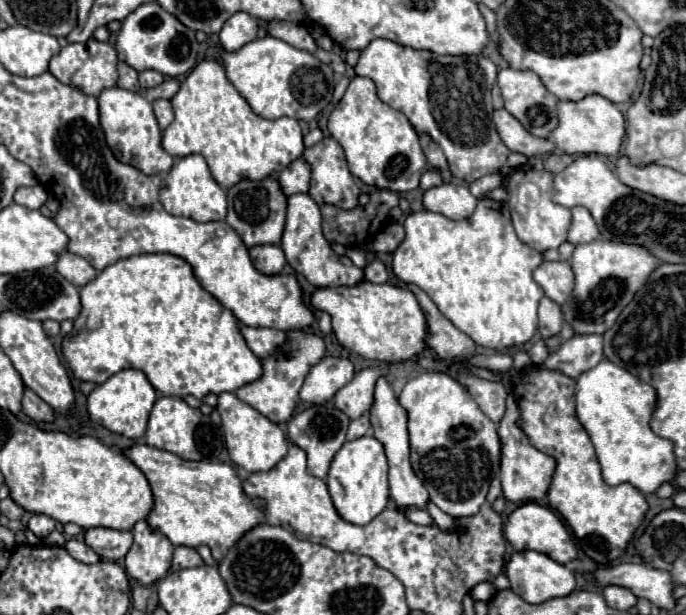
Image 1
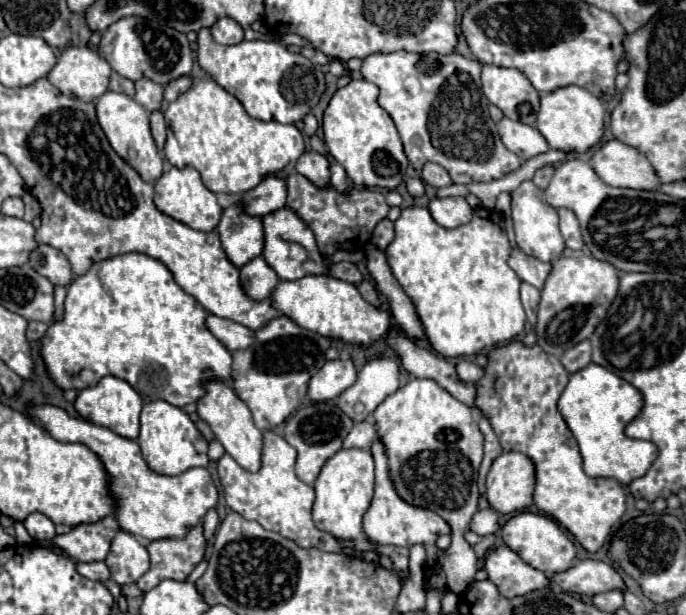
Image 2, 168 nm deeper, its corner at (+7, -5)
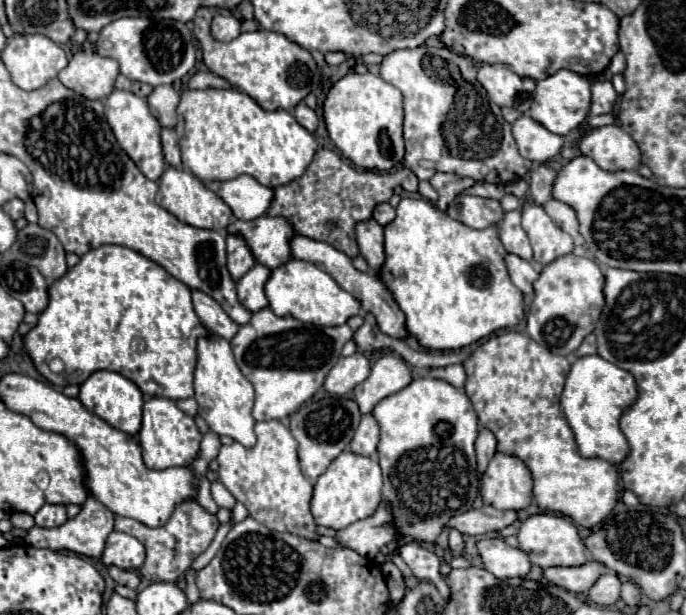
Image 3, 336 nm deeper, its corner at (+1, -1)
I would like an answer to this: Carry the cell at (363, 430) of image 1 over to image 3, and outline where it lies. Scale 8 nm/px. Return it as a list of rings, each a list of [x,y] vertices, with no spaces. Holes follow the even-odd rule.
[[[364,414],[360,420],[360,426],[350,442],[350,450],[360,456],[374,456],[376,444],[378,444],[378,424],[374,422],[372,414]]]

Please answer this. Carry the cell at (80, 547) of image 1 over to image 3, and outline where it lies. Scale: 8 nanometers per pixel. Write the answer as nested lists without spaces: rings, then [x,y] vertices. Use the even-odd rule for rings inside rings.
[[[110,566],[108,572],[110,572],[110,576],[114,578],[116,584],[124,584],[124,586],[128,586],[132,590],[136,590],[140,586],[140,576],[136,572],[132,572],[132,570],[120,570],[116,566]]]

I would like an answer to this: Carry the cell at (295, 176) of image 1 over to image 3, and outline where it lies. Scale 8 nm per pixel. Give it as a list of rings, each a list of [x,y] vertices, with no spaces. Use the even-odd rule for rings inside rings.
[[[240,176],[236,180],[224,182],[206,182],[206,188],[214,190],[232,210],[238,220],[254,220],[266,214],[266,206],[270,206],[270,188],[258,184],[250,176]]]

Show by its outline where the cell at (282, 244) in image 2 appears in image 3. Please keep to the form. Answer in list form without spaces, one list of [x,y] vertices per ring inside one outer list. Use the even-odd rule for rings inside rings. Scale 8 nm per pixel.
[[[260,216],[256,220],[234,220],[228,230],[228,234],[238,234],[246,246],[250,248],[254,260],[266,268],[280,266],[290,258],[290,234],[296,234],[282,222],[282,218],[270,218],[270,216]]]

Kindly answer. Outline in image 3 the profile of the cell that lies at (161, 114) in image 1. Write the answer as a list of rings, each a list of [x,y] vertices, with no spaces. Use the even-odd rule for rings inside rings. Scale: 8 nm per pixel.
[[[164,128],[162,130],[162,148],[164,148],[164,160],[168,166],[182,170],[182,160],[180,160],[180,146],[178,146],[178,136],[174,130]]]

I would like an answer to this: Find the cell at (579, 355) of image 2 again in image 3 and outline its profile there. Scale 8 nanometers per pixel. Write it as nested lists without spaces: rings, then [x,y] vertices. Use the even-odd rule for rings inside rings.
[[[588,334],[586,338],[584,338],[584,342],[582,342],[582,346],[576,350],[576,354],[574,356],[586,356],[586,354],[594,354],[596,352],[596,336],[594,334]]]

